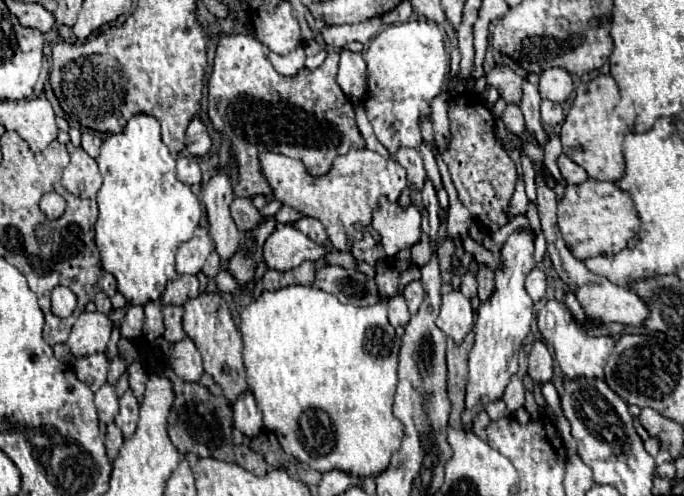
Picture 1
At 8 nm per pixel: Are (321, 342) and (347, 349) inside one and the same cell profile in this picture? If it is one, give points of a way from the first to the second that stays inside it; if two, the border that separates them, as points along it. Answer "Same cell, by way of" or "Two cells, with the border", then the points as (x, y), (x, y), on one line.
Same cell, by way of (338, 342)

